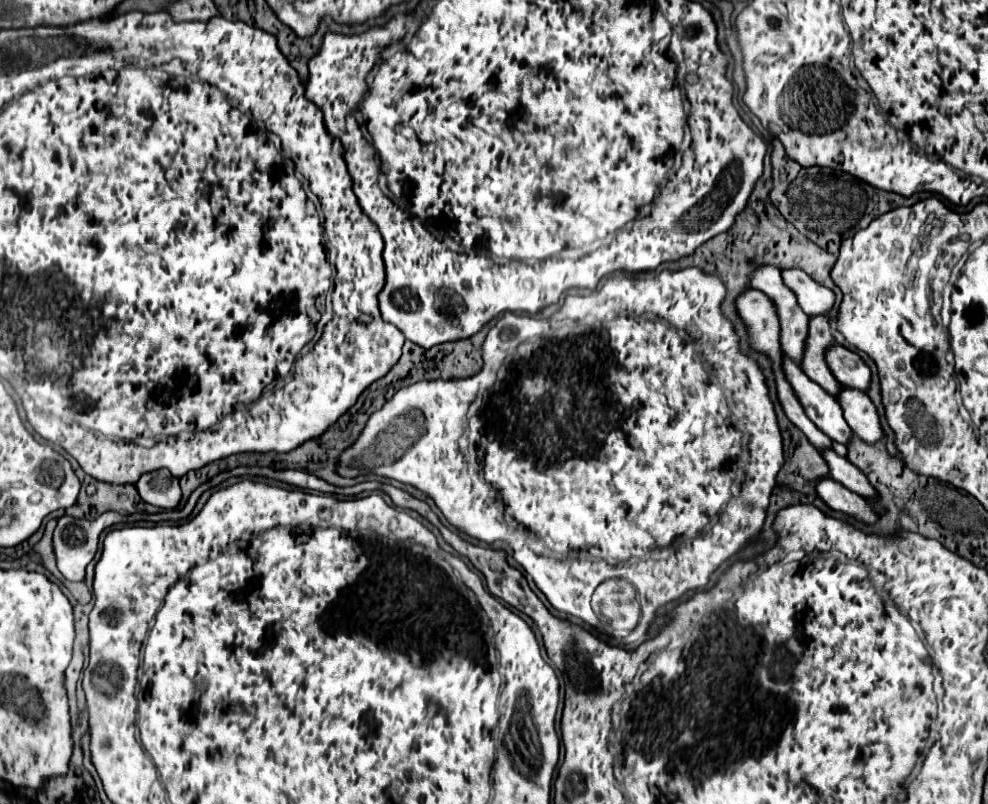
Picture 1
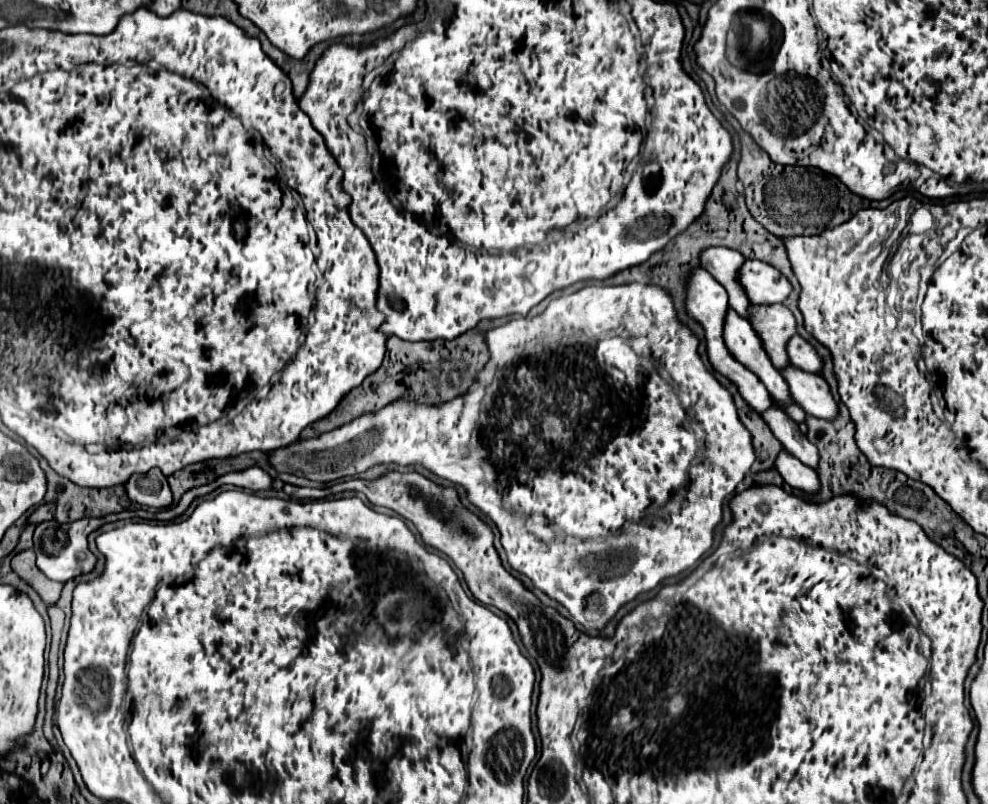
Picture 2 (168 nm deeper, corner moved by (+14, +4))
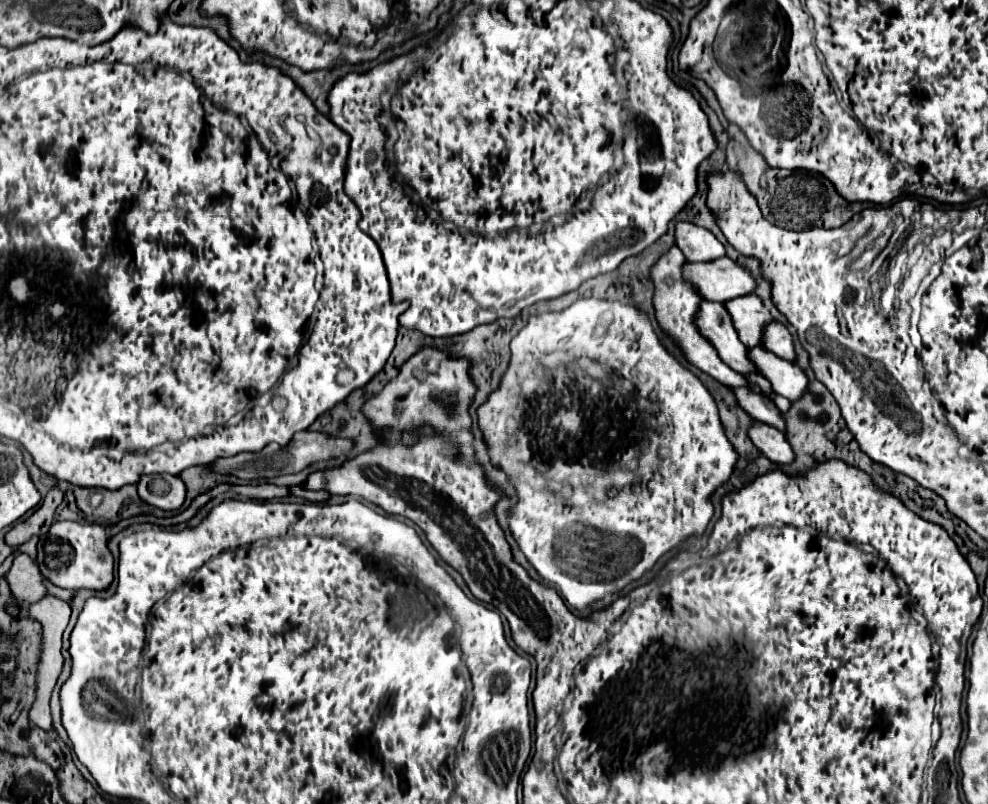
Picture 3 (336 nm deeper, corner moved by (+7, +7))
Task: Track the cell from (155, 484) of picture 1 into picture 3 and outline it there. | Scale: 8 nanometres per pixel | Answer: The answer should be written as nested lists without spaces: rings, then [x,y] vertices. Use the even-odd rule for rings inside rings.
[[[158,473],[158,475],[144,475],[138,481],[138,495],[148,505],[174,511],[180,509],[186,497],[186,487],[180,477]]]

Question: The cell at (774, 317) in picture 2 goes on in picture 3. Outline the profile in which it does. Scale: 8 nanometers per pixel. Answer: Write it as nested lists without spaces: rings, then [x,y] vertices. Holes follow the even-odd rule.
[[[744,295],[744,297],[736,297],[732,301],[726,301],[724,305],[732,315],[740,341],[744,341],[744,345],[750,349],[752,349],[752,345],[764,347],[764,341],[762,341],[764,325],[772,323],[774,317],[772,317],[770,309],[764,307],[762,299],[758,295]]]

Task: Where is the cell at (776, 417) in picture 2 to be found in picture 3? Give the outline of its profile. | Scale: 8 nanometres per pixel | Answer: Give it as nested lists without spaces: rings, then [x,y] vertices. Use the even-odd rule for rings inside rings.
[[[734,389],[734,393],[738,397],[740,407],[746,409],[752,417],[756,417],[756,421],[784,431],[784,417],[782,417],[782,413],[766,395],[752,393],[748,389]]]

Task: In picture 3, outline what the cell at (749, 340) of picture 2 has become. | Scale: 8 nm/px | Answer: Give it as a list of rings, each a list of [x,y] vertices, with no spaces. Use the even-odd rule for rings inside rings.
[[[704,301],[700,305],[700,317],[696,319],[700,333],[718,349],[720,359],[738,373],[758,373],[756,363],[748,359],[748,347],[736,335],[732,317],[724,303]]]

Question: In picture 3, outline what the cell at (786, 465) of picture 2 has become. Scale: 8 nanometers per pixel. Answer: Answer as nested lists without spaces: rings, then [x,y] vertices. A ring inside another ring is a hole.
[[[754,423],[752,429],[748,431],[748,437],[756,443],[756,447],[772,461],[772,463],[780,463],[780,465],[790,465],[790,461],[794,461],[794,453],[792,447],[788,445],[788,439],[784,437],[784,433],[780,433],[778,429],[770,427],[770,425],[762,425],[762,423]]]

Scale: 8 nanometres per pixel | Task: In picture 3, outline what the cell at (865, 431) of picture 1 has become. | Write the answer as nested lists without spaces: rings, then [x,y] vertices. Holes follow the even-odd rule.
[[[760,347],[750,349],[750,359],[772,383],[772,389],[788,401],[798,401],[804,395],[804,389],[808,389],[808,377],[796,363],[784,361],[782,357],[776,357]]]

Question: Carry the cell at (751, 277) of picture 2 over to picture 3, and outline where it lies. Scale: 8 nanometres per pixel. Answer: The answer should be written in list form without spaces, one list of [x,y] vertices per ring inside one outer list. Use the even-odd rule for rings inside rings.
[[[722,257],[710,263],[686,263],[684,277],[688,277],[696,289],[708,301],[730,301],[756,291],[756,277],[730,257]]]

